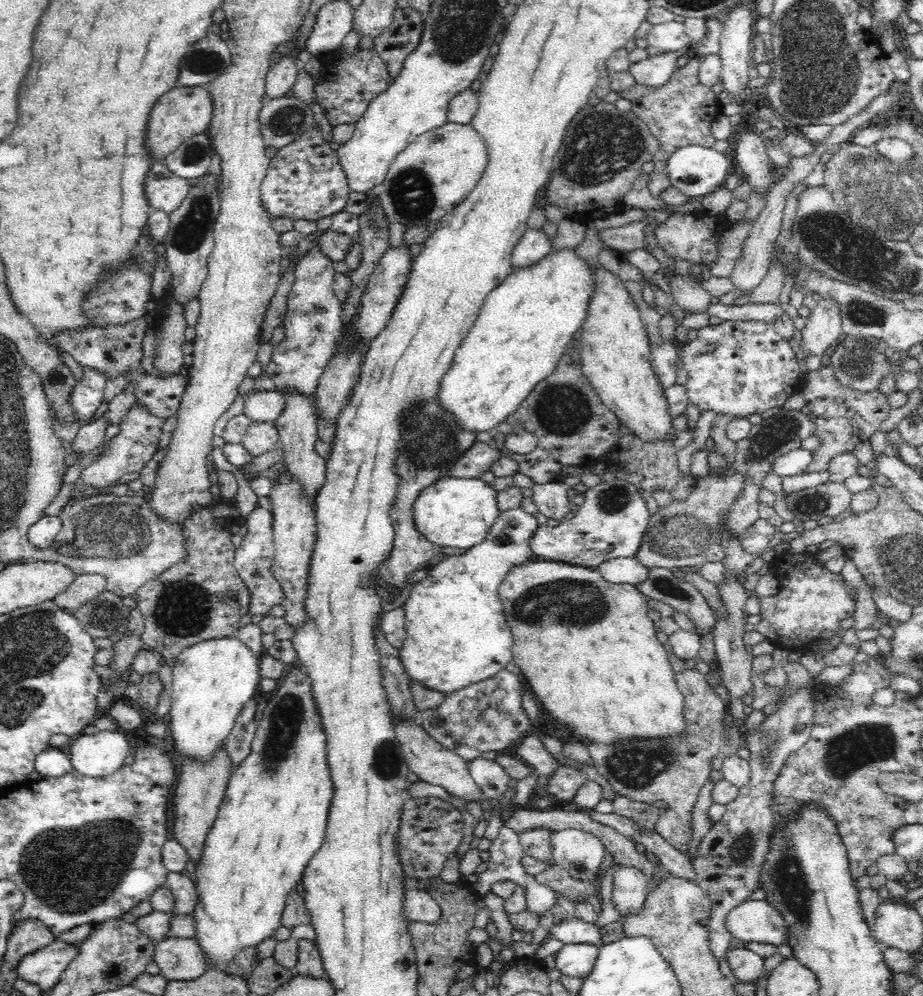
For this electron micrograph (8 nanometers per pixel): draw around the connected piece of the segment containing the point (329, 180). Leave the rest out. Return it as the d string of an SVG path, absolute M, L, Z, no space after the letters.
M317 123L310 129L270 159L261 184L261 201L271 219L291 218L294 221L305 218L317 221L342 212L348 202L348 177L338 160L338 153L324 140Z

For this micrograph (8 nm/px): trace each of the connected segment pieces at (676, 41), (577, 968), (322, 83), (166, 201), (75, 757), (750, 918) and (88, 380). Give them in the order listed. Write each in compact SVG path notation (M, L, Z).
M680 22L653 25L645 39L649 46L660 48L664 53L675 52L686 47L692 48L692 41Z
M563 944L556 953L556 969L562 975L584 979L592 973L598 952L593 944Z
M360 50L360 52L356 52L356 56L350 56L348 60L340 60L336 64L322 66L320 80L318 80L318 84L315 84L315 96L318 96L318 104L326 112L325 118L333 128L336 128L340 124L358 122L367 109L368 103L392 81L387 63L380 59L377 52Z
M158 160L150 166L144 180L144 191L148 204L153 209L174 212L191 189L187 178L172 173L164 162Z
M122 730L77 735L70 740L73 770L89 777L112 774L124 765L130 754L130 742Z
M746 900L728 912L726 928L734 938L779 946L788 938L782 913L766 900Z
M82 366L83 375L69 394L73 416L77 422L96 417L103 409L103 394L106 381L105 374L95 368Z

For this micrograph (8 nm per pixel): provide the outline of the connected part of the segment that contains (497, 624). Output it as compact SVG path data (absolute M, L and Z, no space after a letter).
M522 508L501 511L482 544L468 548L464 554L454 554L434 564L428 576L419 581L402 605L407 636L400 648L400 659L410 679L445 695L469 684L486 680L513 662L512 632L504 620L503 604L498 590L508 570L524 567L538 559L531 550L531 538L539 528L532 514Z

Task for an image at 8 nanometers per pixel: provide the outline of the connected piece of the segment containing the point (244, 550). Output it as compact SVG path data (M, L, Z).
M256 508L250 512L247 519L248 533L243 537L240 547L235 553L235 567L239 571L240 578L244 581L244 585L248 587L251 594L250 606L248 613L254 615L270 615L270 608L280 605L283 601L283 591L280 583L271 571L273 558L275 555L275 547L273 540L273 512L268 508Z

